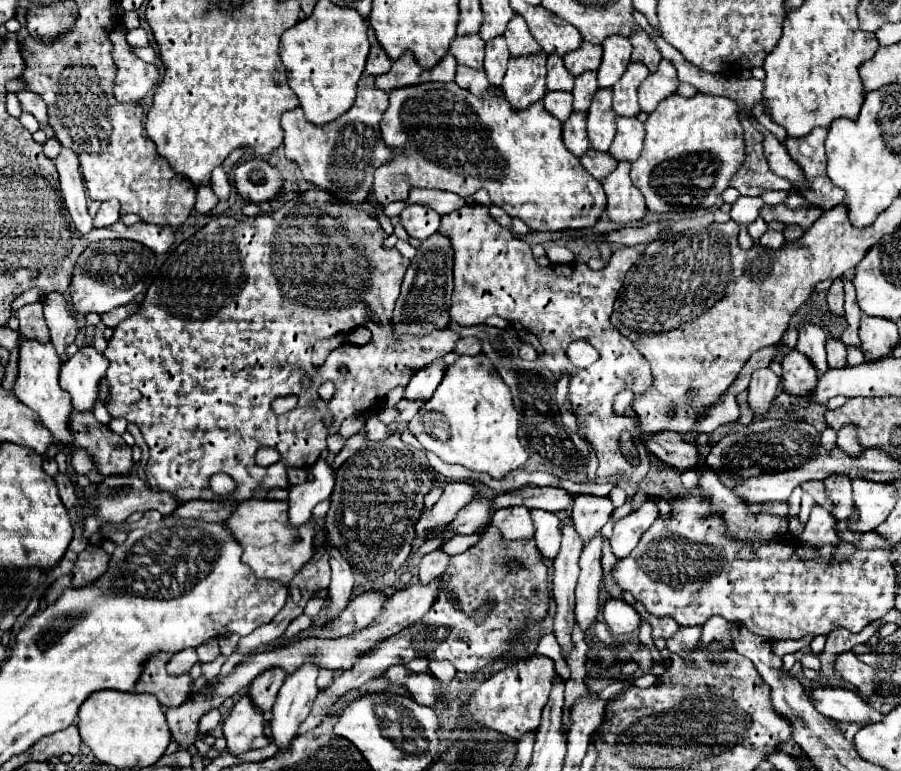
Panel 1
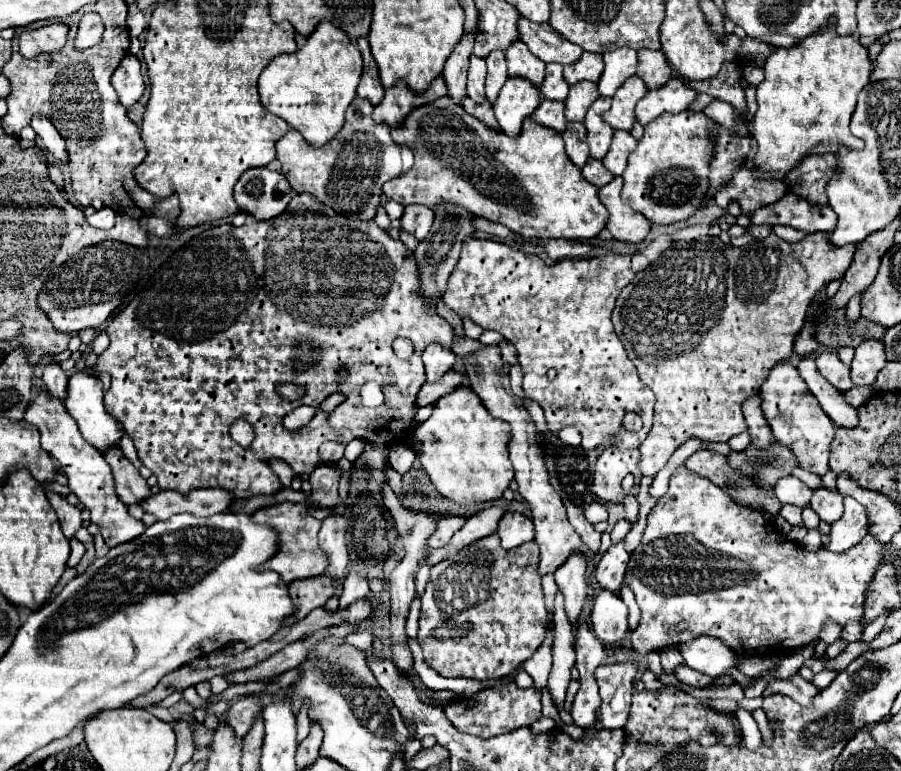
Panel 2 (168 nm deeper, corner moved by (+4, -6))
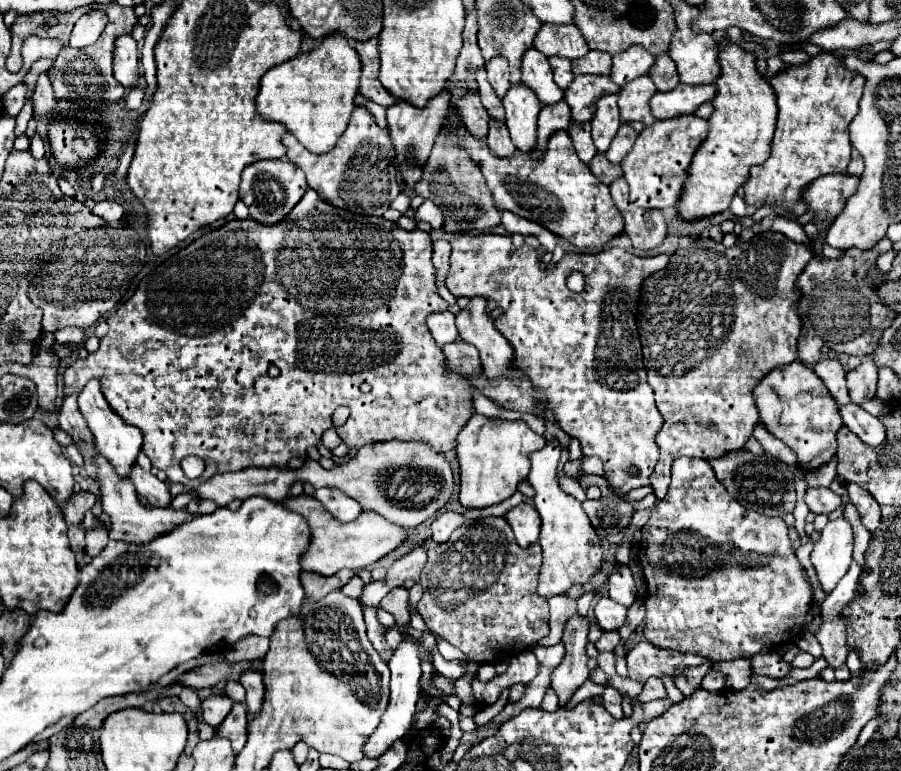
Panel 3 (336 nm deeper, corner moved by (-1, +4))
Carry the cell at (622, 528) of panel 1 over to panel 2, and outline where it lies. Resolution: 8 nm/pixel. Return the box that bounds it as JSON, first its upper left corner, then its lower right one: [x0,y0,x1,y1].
[596,541,630,593]

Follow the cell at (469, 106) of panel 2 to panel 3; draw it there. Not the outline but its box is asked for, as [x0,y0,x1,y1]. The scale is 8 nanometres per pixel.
[487,119,515,157]

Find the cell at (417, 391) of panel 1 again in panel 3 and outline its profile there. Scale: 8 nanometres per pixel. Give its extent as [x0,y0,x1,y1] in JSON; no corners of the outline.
[427,311,459,347]

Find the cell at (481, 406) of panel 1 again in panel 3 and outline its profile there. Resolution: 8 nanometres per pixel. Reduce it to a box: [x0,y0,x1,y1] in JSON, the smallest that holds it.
[457,415,543,509]

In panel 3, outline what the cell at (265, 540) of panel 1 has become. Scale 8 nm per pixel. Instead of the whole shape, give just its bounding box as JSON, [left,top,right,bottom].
[283,495,407,575]

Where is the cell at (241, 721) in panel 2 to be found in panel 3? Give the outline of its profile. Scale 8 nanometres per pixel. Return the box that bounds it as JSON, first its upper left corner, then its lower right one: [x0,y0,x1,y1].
[215,703,247,755]

